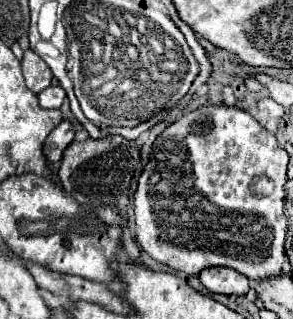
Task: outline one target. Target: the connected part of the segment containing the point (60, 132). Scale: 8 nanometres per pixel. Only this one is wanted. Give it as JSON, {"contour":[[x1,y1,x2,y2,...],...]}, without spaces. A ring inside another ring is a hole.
{"contour":[[61,121,47,137,45,141,45,155,49,163,59,163,63,157,63,151,69,147,69,143,75,137,75,127,71,121]]}

